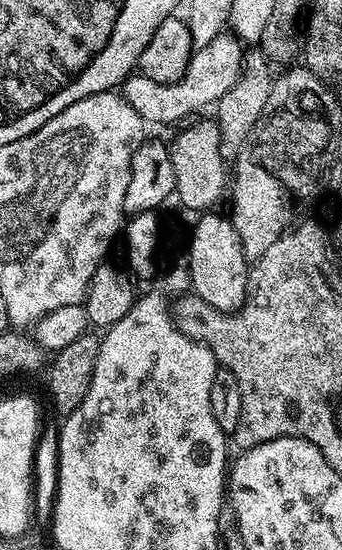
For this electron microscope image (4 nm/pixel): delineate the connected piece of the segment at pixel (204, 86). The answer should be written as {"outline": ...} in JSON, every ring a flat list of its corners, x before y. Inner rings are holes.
{"outline":[[233,33,217,34,208,44,197,47,190,56,186,75,179,82,165,85,151,78,145,78,140,72,135,72,122,83,120,93,132,108,141,116,143,123,154,126,166,126,169,122,178,122,197,110,213,107,236,84,244,69,244,57,238,47,239,39]]}

